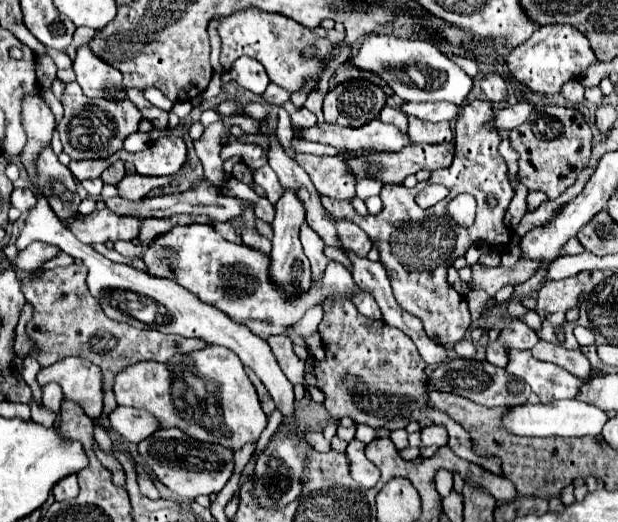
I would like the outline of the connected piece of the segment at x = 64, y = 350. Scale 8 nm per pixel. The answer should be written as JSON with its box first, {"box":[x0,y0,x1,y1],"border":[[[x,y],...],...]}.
{"box":[21,269,205,413],"border":[[[51,269],[43,271],[41,279],[21,285],[25,299],[35,307],[33,319],[27,323],[27,335],[33,341],[33,349],[27,357],[47,367],[63,357],[75,355],[95,363],[103,369],[103,413],[111,413],[117,407],[113,397],[113,377],[127,365],[137,361],[167,361],[177,353],[191,353],[205,345],[197,339],[183,339],[179,335],[163,335],[155,329],[135,329],[127,323],[117,323],[105,317],[99,303],[91,297],[85,285],[87,269]]]}

